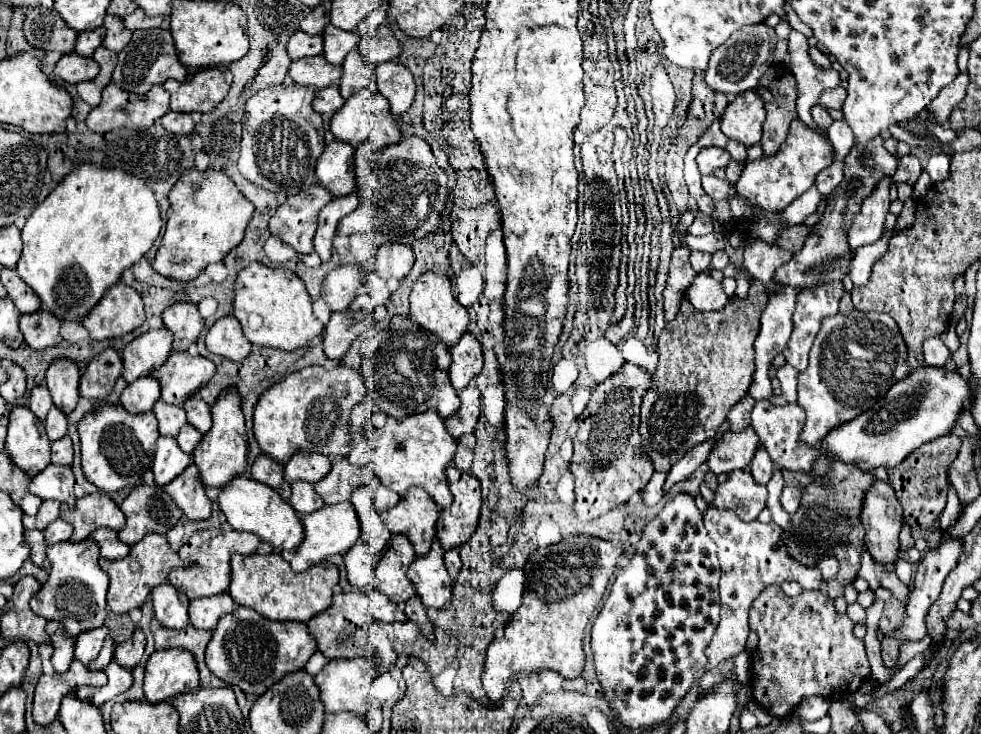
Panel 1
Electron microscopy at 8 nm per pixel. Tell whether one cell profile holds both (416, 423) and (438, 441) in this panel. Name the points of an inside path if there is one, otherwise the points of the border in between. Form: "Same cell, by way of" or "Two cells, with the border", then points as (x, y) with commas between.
Same cell, by way of (437, 432)

